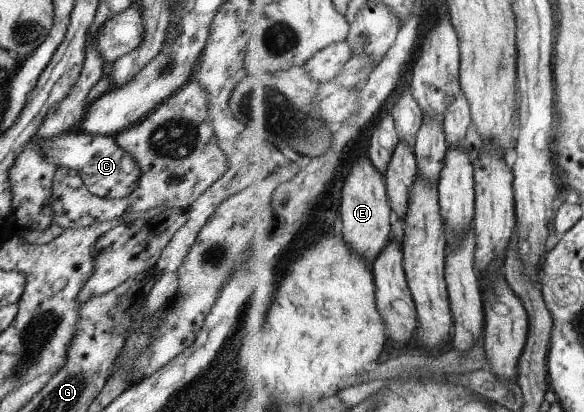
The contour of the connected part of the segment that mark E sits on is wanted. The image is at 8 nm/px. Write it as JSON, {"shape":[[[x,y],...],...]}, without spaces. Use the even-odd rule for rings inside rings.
{"shape":[[[370,158],[358,159],[348,173],[341,193],[340,215],[345,241],[354,251],[374,263],[391,240],[390,222],[393,220],[393,212],[385,175]]]}

